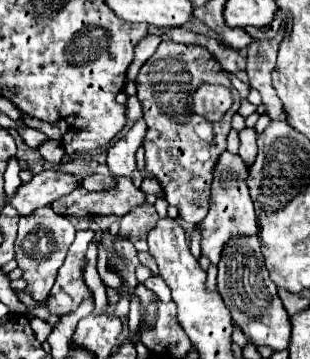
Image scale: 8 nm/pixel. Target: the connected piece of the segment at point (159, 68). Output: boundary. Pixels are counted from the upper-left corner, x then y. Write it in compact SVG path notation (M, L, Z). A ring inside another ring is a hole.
M161 41L153 57L139 71L137 97L143 105L145 121L149 125L145 139L147 171L157 175L167 203L179 209L179 217L191 225L197 225L209 209L213 169L221 153L227 149L231 117L241 105L239 91L231 85L229 73L205 47ZM203 83L225 85L233 93L233 107L217 123L211 123L193 111L193 91L197 91L197 87Z

